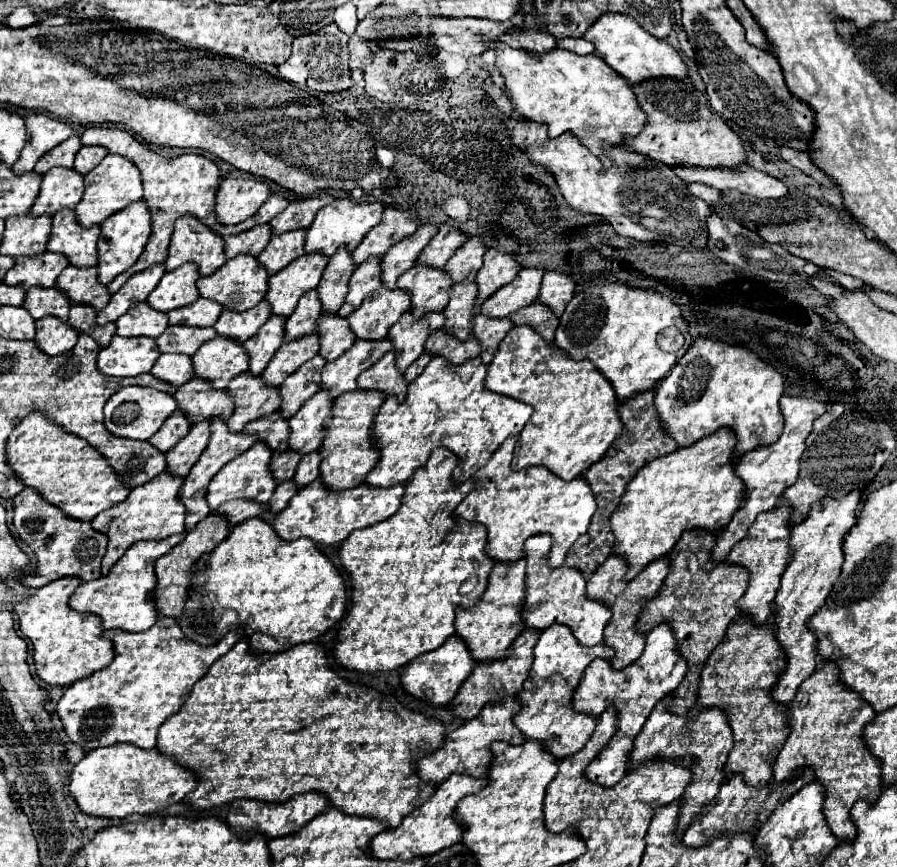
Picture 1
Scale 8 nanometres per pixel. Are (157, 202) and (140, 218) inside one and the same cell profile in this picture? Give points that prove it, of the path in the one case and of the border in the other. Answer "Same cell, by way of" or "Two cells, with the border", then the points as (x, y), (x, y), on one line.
Two cells, with the border (125, 271), (133, 267), (134, 263), (138, 261), (140, 255), (144, 252), (148, 239), (150, 239), (150, 210), (143, 199)

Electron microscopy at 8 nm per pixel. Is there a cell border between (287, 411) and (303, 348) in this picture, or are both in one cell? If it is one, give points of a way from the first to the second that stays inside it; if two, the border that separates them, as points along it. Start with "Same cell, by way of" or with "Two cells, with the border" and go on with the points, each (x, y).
Two cells, with the border (279, 388), (288, 375), (297, 371), (304, 363), (307, 363), (318, 354)

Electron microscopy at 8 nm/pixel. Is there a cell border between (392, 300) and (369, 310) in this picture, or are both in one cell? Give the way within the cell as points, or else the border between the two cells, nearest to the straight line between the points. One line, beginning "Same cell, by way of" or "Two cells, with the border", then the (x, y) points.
Same cell, by way of (388, 295), (383, 298)

